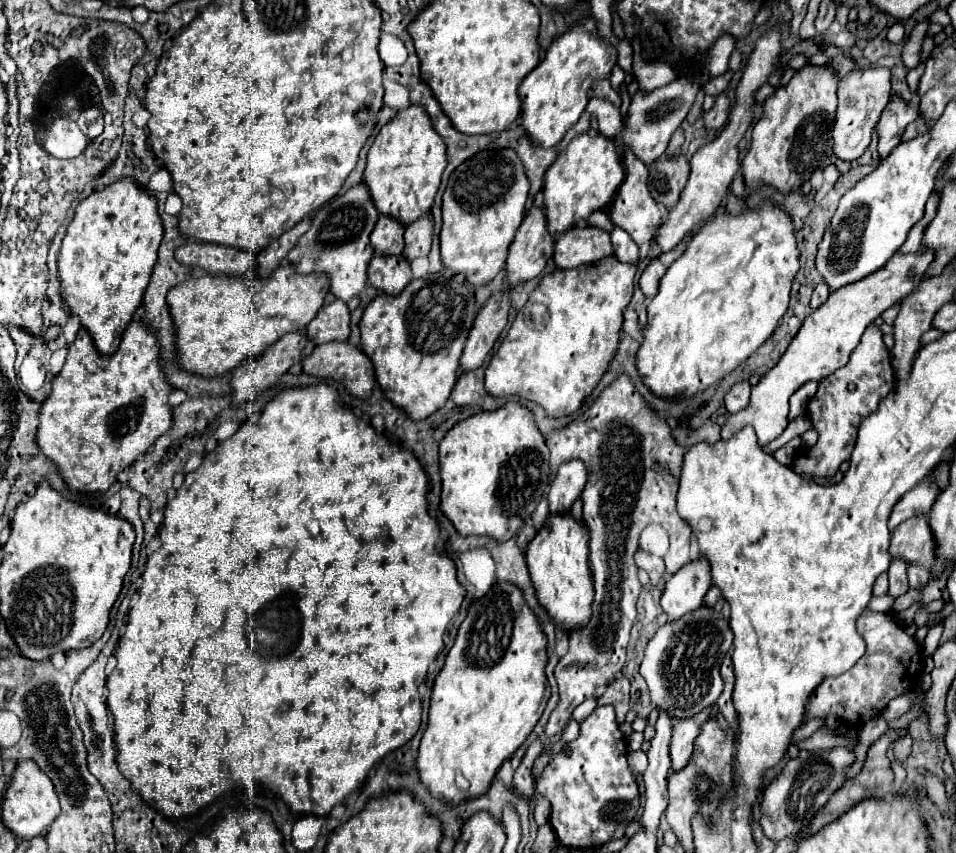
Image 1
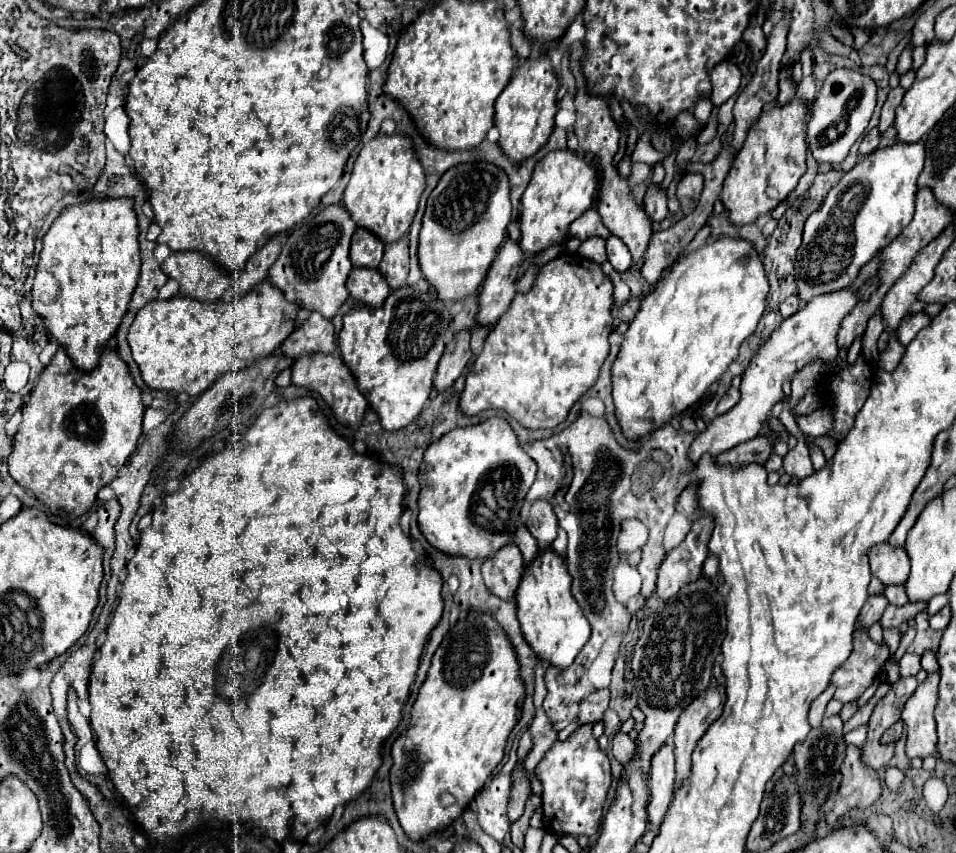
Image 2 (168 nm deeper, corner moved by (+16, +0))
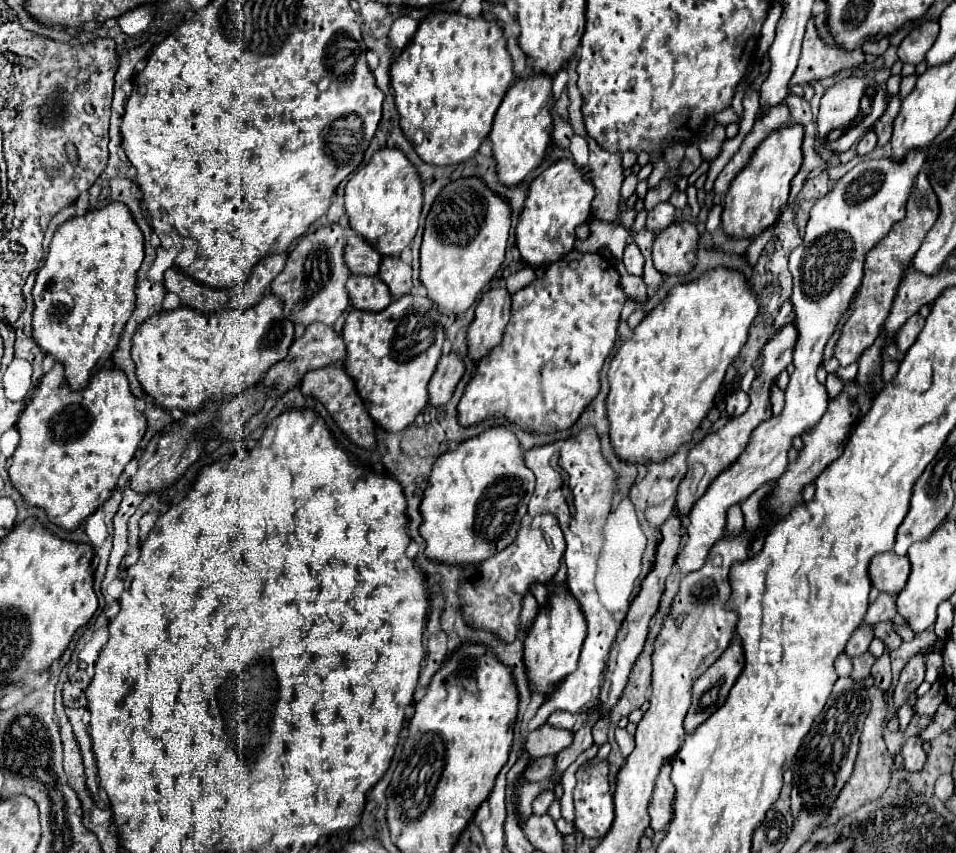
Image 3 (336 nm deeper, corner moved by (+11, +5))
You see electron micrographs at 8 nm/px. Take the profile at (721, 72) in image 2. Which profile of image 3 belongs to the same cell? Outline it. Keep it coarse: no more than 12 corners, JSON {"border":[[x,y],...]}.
{"border":[[717,124],[713,134],[699,142],[705,160],[719,154],[725,126]]}

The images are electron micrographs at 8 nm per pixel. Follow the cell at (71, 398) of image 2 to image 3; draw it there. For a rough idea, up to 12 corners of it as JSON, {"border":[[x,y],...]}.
{"border":[[55,362],[17,422],[9,476],[75,530],[147,430],[129,380],[75,392]]}

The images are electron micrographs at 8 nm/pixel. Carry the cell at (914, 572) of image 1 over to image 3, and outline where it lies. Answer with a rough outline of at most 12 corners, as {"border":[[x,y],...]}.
{"border":[[879,594],[863,624],[879,624],[897,616],[897,594]]}

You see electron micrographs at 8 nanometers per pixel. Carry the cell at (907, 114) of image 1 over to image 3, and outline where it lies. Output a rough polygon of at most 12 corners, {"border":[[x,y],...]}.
{"border":[[873,130],[859,140],[857,152],[869,154],[877,146],[877,134]]}

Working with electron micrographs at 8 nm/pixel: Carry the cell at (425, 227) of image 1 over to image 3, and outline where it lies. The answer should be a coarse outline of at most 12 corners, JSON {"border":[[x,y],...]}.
{"border":[[381,260],[381,280],[393,296],[411,292],[411,264]]}

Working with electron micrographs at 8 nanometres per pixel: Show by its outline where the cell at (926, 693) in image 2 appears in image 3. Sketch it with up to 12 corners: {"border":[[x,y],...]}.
{"border":[[911,736],[901,754],[907,770],[921,770],[927,756],[921,736]]}

